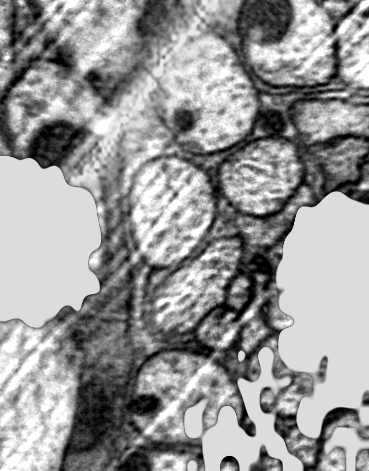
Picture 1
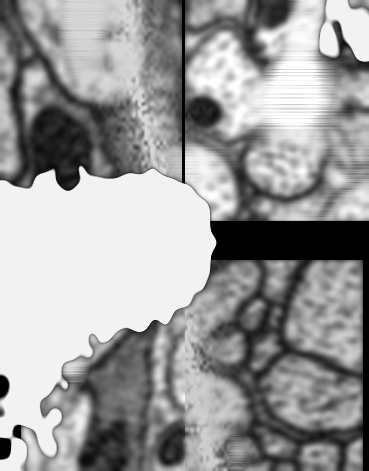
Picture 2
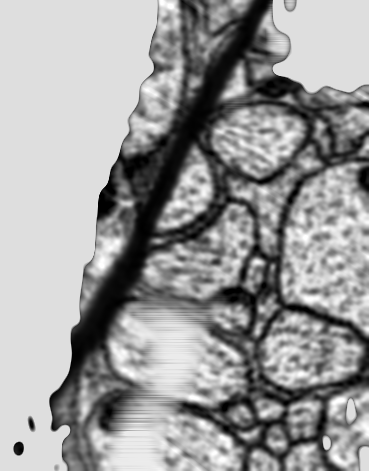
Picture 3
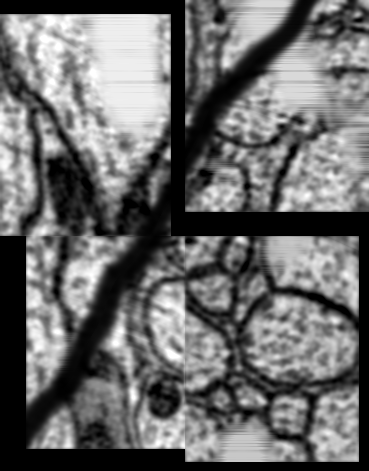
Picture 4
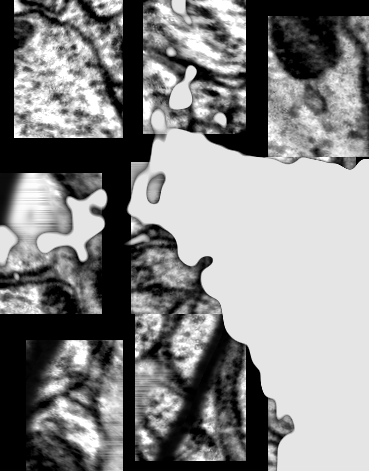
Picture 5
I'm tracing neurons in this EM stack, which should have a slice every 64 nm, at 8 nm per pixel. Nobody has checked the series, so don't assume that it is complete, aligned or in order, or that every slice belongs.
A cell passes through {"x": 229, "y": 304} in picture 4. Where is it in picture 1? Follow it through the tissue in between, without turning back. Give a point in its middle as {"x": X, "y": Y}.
{"x": 218, "y": 330}

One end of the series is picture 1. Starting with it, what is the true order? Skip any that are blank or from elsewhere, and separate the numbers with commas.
1, 5, 2, 3, 4

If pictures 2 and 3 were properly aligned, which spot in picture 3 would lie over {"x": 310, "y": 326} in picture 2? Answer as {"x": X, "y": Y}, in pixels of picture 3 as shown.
{"x": 297, "y": 274}

